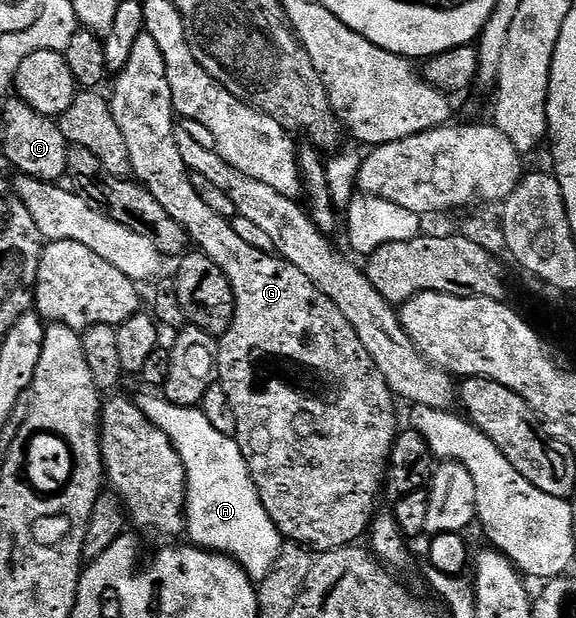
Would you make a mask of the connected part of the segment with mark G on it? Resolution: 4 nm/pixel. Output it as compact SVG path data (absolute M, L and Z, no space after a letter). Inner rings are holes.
M143 32L139 35L139 39L135 39L135 47L131 50L131 59L127 59L127 67L123 67L120 73L112 78L112 81L113 93L111 92L109 97L109 106L115 115L115 123L119 123L119 131L123 131L127 152L131 155L132 176L140 181L147 191L151 191L151 195L155 195L159 207L163 207L163 211L167 211L167 215L171 215L171 219L175 219L175 223L179 223L179 227L187 231L190 242L200 252L206 253L211 263L216 263L219 271L223 271L223 275L227 275L231 283L231 291L235 295L235 315L231 327L219 338L216 380L223 387L223 391L227 391L227 399L231 399L231 411L235 411L235 423L237 424L235 440L243 451L243 455L249 459L249 470L253 476L253 482L259 491L259 499L263 499L263 507L267 507L267 515L271 515L271 523L275 523L275 527L281 532L286 542L304 545L318 554L329 553L333 549L343 549L360 542L357 540L360 537L362 540L368 534L373 518L379 512L377 500L381 497L381 488L384 490L387 485L389 456L399 432L396 405L398 402L395 400L391 387L388 386L387 379L383 377L383 372L367 353L366 347L363 347L363 343L359 341L354 327L351 327L351 323L343 317L343 312L339 311L335 303L323 295L322 291L319 291L316 285L311 283L302 271L299 271L299 268L292 266L281 256L259 251L245 240L239 239L238 235L235 235L230 218L215 215L215 211L211 211L211 207L207 207L207 203L199 199L199 191L195 191L189 168L183 163L179 155L179 147L173 138L175 110L171 83L167 83L167 63L163 63L163 51L159 51L159 43L155 43L155 39L151 39L149 33Z

